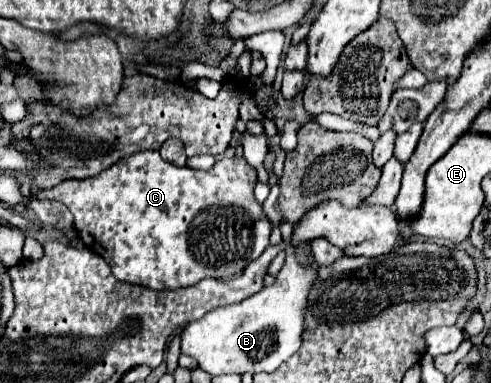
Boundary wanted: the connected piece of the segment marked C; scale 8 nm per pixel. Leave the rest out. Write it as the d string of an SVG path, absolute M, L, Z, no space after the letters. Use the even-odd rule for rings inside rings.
M156 149L138 151L96 177L70 179L52 189L38 191L38 199L64 203L74 215L74 227L80 231L88 249L100 253L116 279L150 287L154 291L178 289L198 283L200 279L228 279L242 273L248 261L254 261L268 247L272 223L254 199L256 171L240 157L224 157L210 171L178 167L160 157Z

